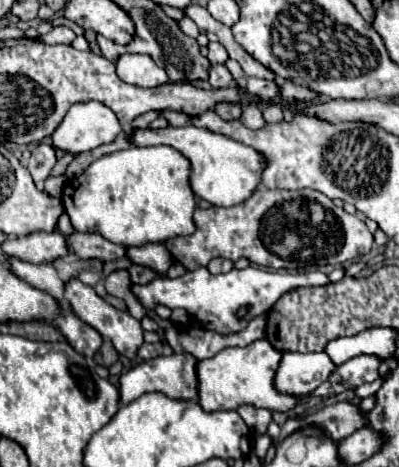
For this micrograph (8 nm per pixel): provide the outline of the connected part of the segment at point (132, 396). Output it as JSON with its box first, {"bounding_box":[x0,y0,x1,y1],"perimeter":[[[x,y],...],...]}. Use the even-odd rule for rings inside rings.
{"bounding_box":[119,353,199,405],"perimeter":[[[173,353],[169,357],[155,357],[151,361],[143,361],[141,365],[121,375],[119,383],[121,383],[119,393],[123,405],[139,399],[147,391],[163,391],[165,395],[171,395],[171,399],[197,399],[199,397],[197,359],[191,353]]]}

